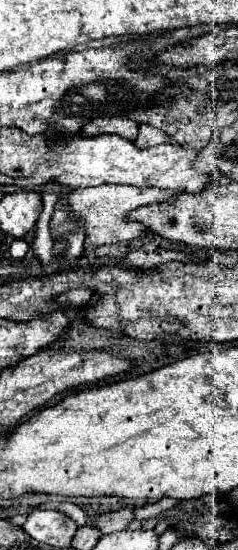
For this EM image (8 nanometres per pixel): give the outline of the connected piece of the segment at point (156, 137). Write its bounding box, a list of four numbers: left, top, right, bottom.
[133,124,169,148]

